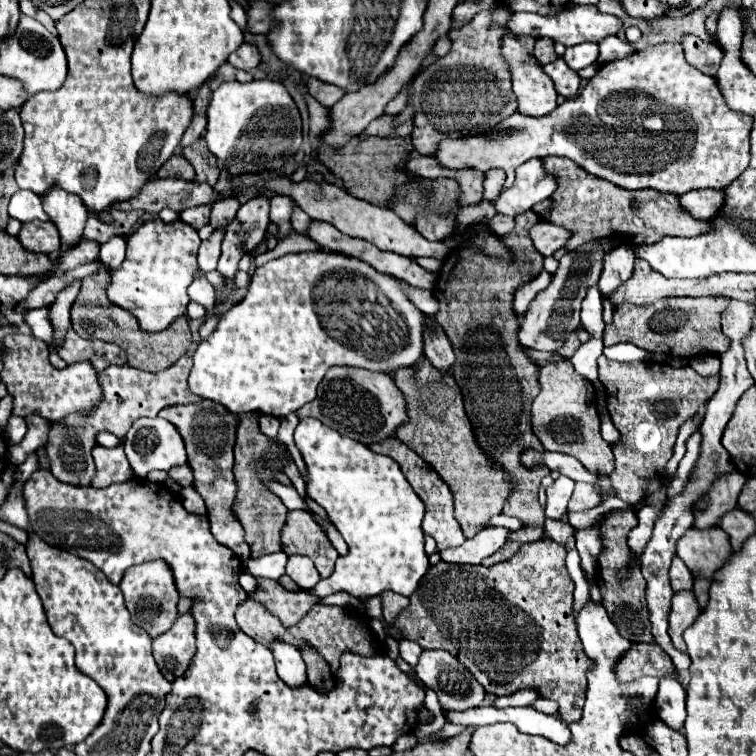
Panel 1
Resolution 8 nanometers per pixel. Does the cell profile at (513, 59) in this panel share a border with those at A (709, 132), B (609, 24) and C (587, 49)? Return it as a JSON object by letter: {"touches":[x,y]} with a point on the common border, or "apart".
{"A":{"touches":[536,116]},"B":{"touches":[521,35]},"C":"apart"}

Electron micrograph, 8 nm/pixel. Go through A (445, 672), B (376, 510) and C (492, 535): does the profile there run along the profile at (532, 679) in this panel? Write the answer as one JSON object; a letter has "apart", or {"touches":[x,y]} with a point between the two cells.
{"A":{"touches":[461,663]},"B":{"touches":[419,582]},"C":{"touches":[460,564]}}

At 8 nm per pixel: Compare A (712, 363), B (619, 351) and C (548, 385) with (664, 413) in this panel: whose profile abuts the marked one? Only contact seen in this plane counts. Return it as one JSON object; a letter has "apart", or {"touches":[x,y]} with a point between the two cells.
{"A":{"touches":[700,374]},"B":{"touches":[623,361]},"C":{"touches":[613,459]}}

